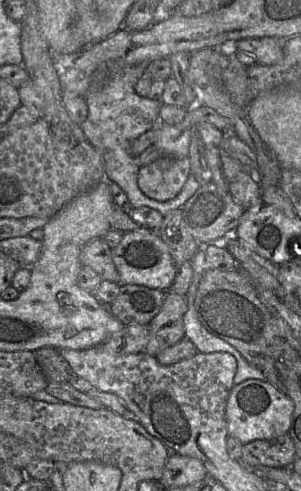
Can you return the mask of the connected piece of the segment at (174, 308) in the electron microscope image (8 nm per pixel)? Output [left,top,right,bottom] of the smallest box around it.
[144,291,187,357]

